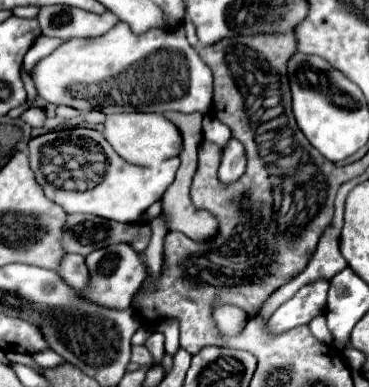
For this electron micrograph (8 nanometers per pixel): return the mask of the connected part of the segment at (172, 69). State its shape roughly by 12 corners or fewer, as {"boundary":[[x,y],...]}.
{"boundary":[[118,21],[32,73],[78,111],[208,113],[184,29]]}

